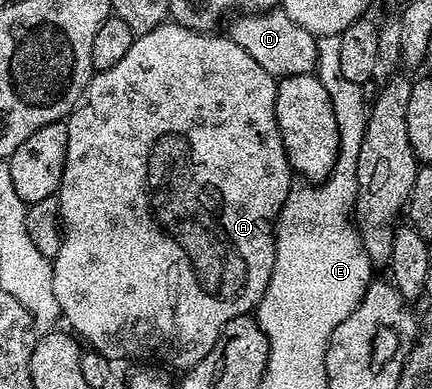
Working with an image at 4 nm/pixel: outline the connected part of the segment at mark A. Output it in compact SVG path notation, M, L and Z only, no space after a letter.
M167 20L162 25L152 28L152 32L137 35L132 48L128 48L128 53L113 68L99 70L95 73L88 84L82 101L75 106L69 118L65 119L66 131L68 132L68 152L64 160L62 182L58 186L56 195L58 199L58 216L62 227L62 243L60 244L60 252L52 259L54 263L52 288L56 292L56 301L58 301L62 309L62 318L64 322L67 322L65 325L91 351L103 354L111 360L118 360L118 358L162 357L168 365L179 366L179 371L185 372L191 366L200 364L200 360L204 360L204 356L208 356L208 352L212 352L216 340L220 340L220 332L224 328L224 324L228 324L228 320L236 320L236 316L241 314L250 314L257 307L258 301L264 296L264 292L268 288L268 280L272 276L272 268L274 267L274 221L282 210L282 205L292 185L290 161L284 152L280 128L276 124L276 88L278 83L273 74L264 72L264 68L260 68L260 64L256 64L256 60L252 60L252 56L248 56L248 52L244 52L244 48L240 48L240 44L236 44L229 36L222 35L221 38L220 35L221 33L218 32L189 30L179 26L173 20Z

